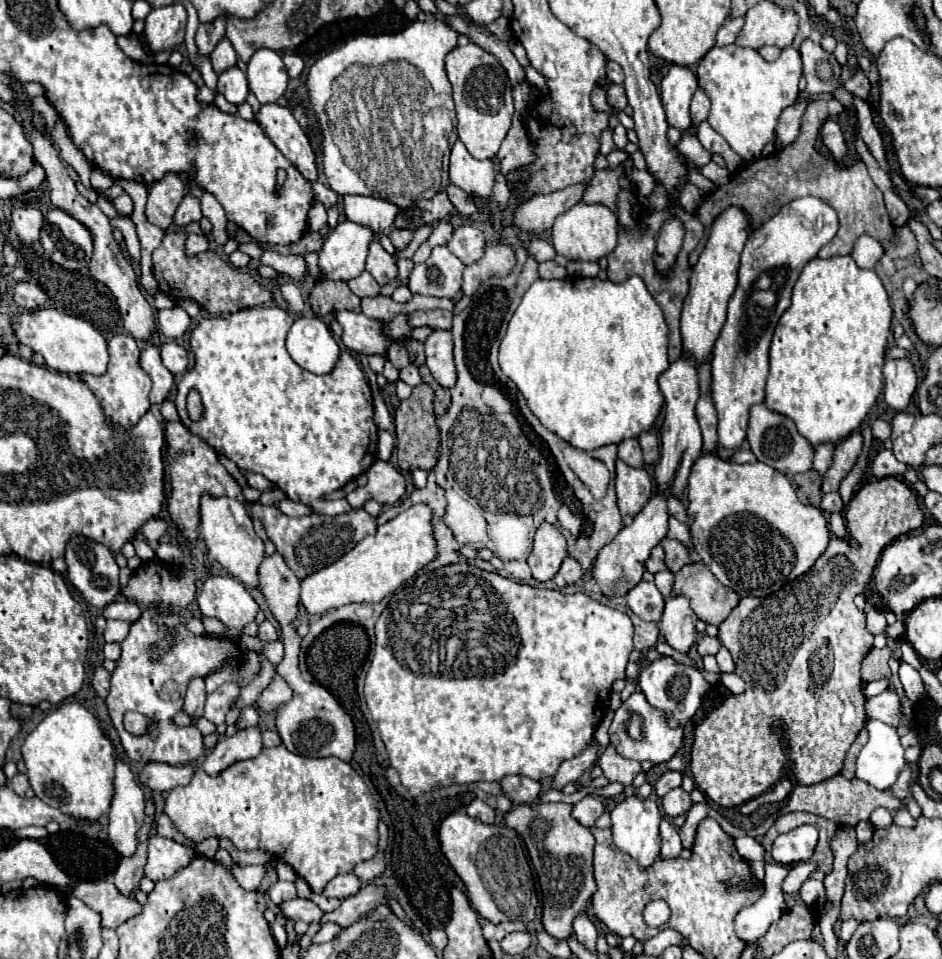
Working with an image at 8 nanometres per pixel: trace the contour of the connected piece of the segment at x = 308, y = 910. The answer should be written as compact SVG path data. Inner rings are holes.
M296 898L296 900L286 900L284 904L278 904L276 906L278 912L284 916L284 918L290 918L290 920L304 920L304 922L318 922L322 918L322 910L306 900L306 898Z

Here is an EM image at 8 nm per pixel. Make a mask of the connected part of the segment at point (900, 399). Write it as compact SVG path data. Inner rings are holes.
M886 360L884 378L886 378L886 386L884 386L886 404L894 408L896 412L906 410L918 386L918 378L912 368L912 362L910 360Z

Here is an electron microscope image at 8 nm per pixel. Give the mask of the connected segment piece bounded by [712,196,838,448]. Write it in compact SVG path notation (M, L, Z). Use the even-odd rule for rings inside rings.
M804 196L788 202L776 216L772 216L766 224L756 228L742 252L740 270L738 270L738 286L728 302L728 318L724 322L724 328L714 344L714 360L712 360L712 400L718 412L718 440L724 448L738 448L746 438L746 424L748 424L748 410L752 404L758 404L764 400L764 386L768 378L768 348L774 334L774 328L782 316L782 312L790 306L792 288L804 268L804 264L814 258L824 244L828 244L838 232L838 216L836 210L816 198L816 196ZM760 292L772 292L774 302L766 308L760 304Z

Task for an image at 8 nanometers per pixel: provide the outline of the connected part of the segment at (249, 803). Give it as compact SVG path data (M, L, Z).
M284 746L264 748L256 758L240 760L218 776L208 776L204 768L196 768L186 786L170 790L164 814L194 846L214 836L218 840L230 840L238 850L270 852L292 866L318 894L332 878L352 872L356 864L370 860L378 850L378 810L360 774L340 758L302 758L288 752Z

